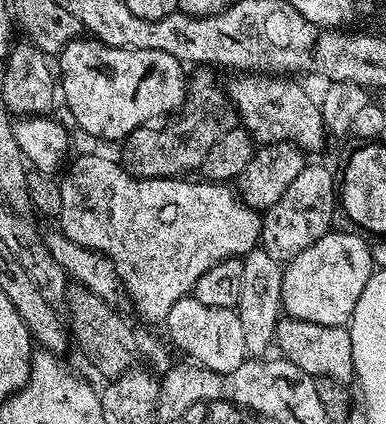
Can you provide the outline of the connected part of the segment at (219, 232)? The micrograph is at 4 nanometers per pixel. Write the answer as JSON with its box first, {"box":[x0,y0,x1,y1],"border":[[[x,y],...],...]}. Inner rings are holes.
{"box":[57,155,263,321],"border":[[[76,155],[75,161],[71,164],[71,169],[67,172],[67,177],[59,180],[61,190],[61,210],[57,217],[58,227],[63,235],[68,236],[73,242],[77,242],[83,248],[91,248],[94,252],[101,252],[105,256],[110,256],[118,265],[119,279],[125,289],[125,296],[135,303],[135,308],[139,311],[139,316],[143,320],[166,321],[169,310],[182,296],[188,295],[194,289],[197,278],[205,274],[213,265],[222,260],[233,260],[242,258],[251,252],[260,243],[263,234],[263,216],[258,211],[251,208],[246,202],[240,199],[240,194],[234,187],[228,186],[223,182],[198,182],[190,184],[192,181],[187,178],[172,178],[169,180],[145,180],[136,178],[127,171],[126,167],[119,160],[109,161],[108,159],[87,157]]]}

